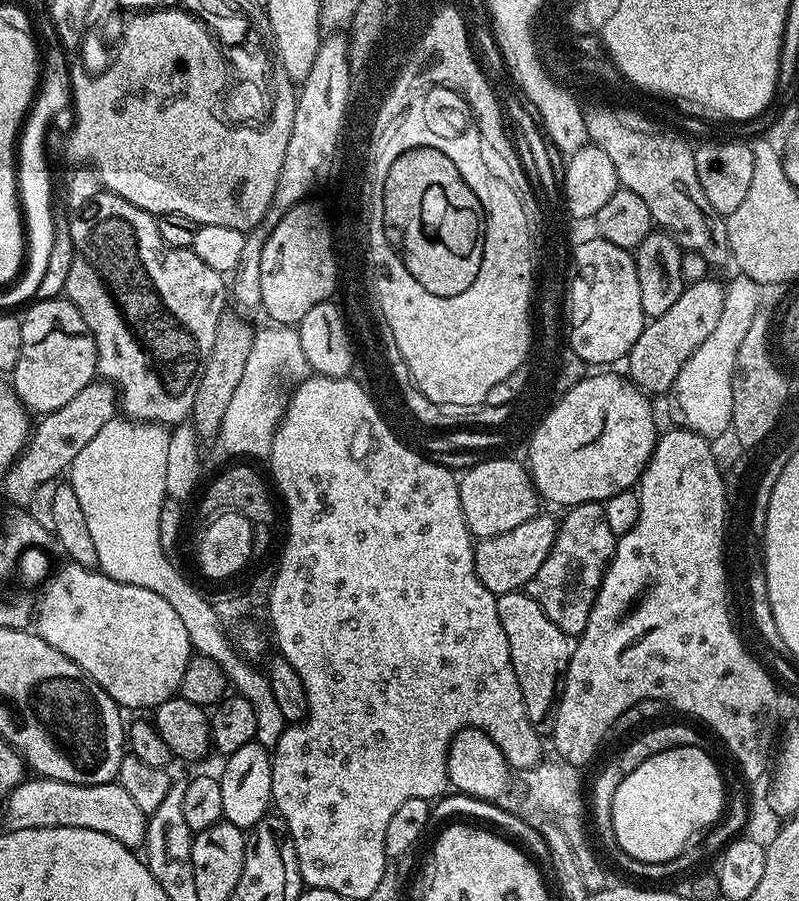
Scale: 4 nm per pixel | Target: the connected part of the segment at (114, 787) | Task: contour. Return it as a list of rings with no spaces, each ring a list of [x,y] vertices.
[[[25,778],[3,801],[4,825],[10,832],[31,828],[81,828],[98,830],[122,846],[136,850],[143,845],[148,816],[138,810],[134,798],[118,782],[111,784],[71,784],[61,780]]]

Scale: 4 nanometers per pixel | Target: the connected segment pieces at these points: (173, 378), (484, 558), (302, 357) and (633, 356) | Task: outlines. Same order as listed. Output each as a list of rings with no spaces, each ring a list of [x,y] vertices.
[[[99,191],[81,212],[75,213],[68,224],[68,233],[72,239],[72,253],[74,262],[70,266],[70,278],[66,278],[64,292],[67,299],[82,314],[86,326],[96,343],[96,371],[105,381],[115,385],[118,389],[118,404],[123,415],[130,420],[142,420],[150,424],[163,424],[175,426],[185,423],[192,415],[194,406],[194,394],[198,391],[198,382],[204,373],[204,363],[214,346],[214,338],[218,330],[218,322],[225,315],[224,300],[226,304],[226,280],[221,273],[211,269],[202,262],[191,248],[175,248],[166,246],[162,234],[158,234],[156,217],[151,212],[142,210],[126,198],[118,198],[113,192]]]
[[[537,514],[522,522],[522,526],[506,530],[506,534],[481,539],[475,545],[474,570],[482,586],[486,586],[486,590],[490,590],[495,596],[527,589],[530,578],[538,574],[542,562],[546,562],[546,554],[550,554],[554,546],[557,527],[557,517]]]
[[[268,326],[253,333],[245,372],[230,398],[229,407],[217,436],[218,444],[234,456],[265,457],[271,448],[271,437],[280,423],[281,405],[276,405],[276,379],[280,372],[300,372],[306,368],[306,354],[302,354],[300,334],[292,326]]]
[[[715,278],[694,282],[685,287],[678,302],[674,302],[666,314],[653,316],[645,323],[642,334],[638,334],[638,342],[634,342],[626,357],[627,375],[636,387],[649,394],[667,393],[671,389],[678,378],[678,370],[686,366],[686,358],[690,358],[690,354],[694,354],[694,350],[698,350],[698,346],[710,338],[714,326],[718,326],[725,291],[725,285],[719,284]]]

